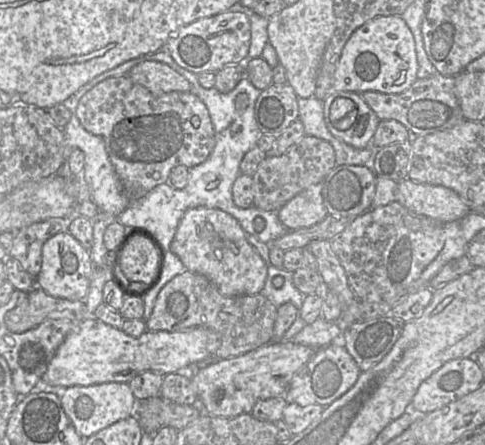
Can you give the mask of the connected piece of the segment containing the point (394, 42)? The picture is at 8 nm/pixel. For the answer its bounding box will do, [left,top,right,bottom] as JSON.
[332,16,418,94]

